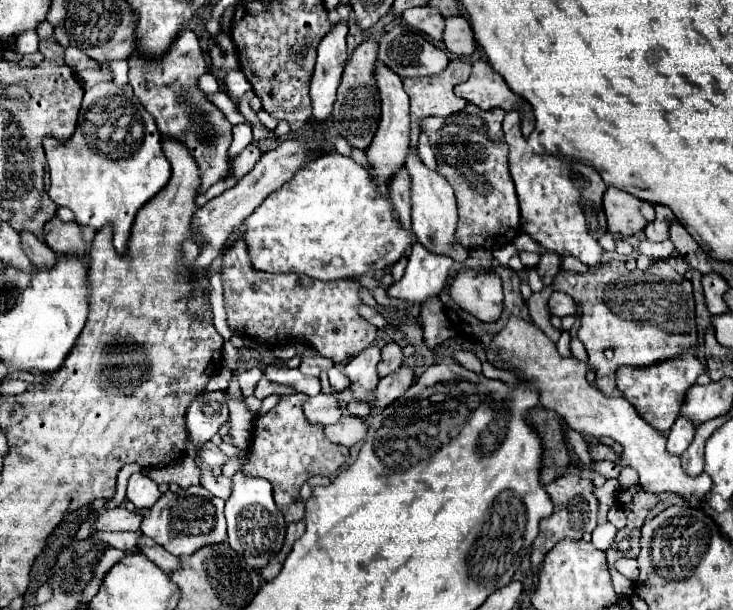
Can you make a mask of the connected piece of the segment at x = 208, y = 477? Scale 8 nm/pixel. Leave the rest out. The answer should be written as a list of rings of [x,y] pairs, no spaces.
[[[200,464],[200,470],[202,470],[202,486],[208,492],[212,492],[214,496],[218,496],[222,500],[228,500],[228,496],[232,494],[232,480],[226,478],[226,476],[214,478],[212,468],[208,468],[206,464]]]

